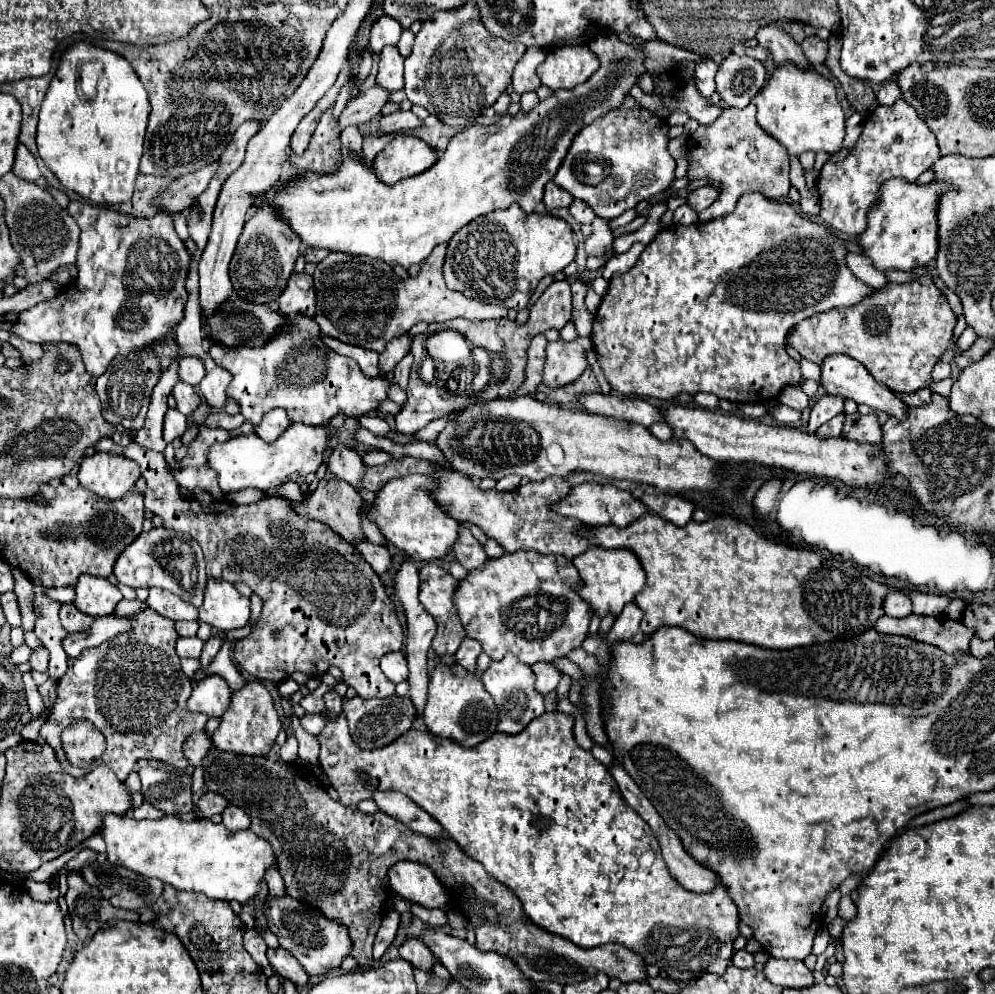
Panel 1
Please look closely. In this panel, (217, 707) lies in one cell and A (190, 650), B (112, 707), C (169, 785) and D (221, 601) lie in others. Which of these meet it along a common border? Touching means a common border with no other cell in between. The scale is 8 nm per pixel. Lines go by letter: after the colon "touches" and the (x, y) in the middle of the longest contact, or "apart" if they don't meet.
A: apart
B: touches (189, 709)
C: apart
D: apart

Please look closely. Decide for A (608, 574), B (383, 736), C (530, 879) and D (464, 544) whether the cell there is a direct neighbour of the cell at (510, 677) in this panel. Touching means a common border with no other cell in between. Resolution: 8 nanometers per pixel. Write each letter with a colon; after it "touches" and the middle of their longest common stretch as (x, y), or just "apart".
A: apart
B: apart
C: touches (523, 728)
D: apart

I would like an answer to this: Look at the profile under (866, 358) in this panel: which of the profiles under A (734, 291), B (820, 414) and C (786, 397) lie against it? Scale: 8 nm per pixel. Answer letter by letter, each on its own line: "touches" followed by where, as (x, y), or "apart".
A: touches (834, 308)
B: apart
C: apart

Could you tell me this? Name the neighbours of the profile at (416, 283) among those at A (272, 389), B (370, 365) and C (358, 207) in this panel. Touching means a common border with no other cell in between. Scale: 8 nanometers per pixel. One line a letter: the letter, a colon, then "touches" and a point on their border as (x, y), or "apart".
A: touches (318, 324)
B: touches (350, 343)
C: touches (363, 255)

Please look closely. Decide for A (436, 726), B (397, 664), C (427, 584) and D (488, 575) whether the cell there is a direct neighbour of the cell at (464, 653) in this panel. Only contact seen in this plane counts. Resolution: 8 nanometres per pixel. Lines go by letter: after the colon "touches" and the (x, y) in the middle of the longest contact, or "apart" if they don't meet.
A: touches (465, 668)
B: apart
C: touches (459, 644)
D: touches (477, 641)

